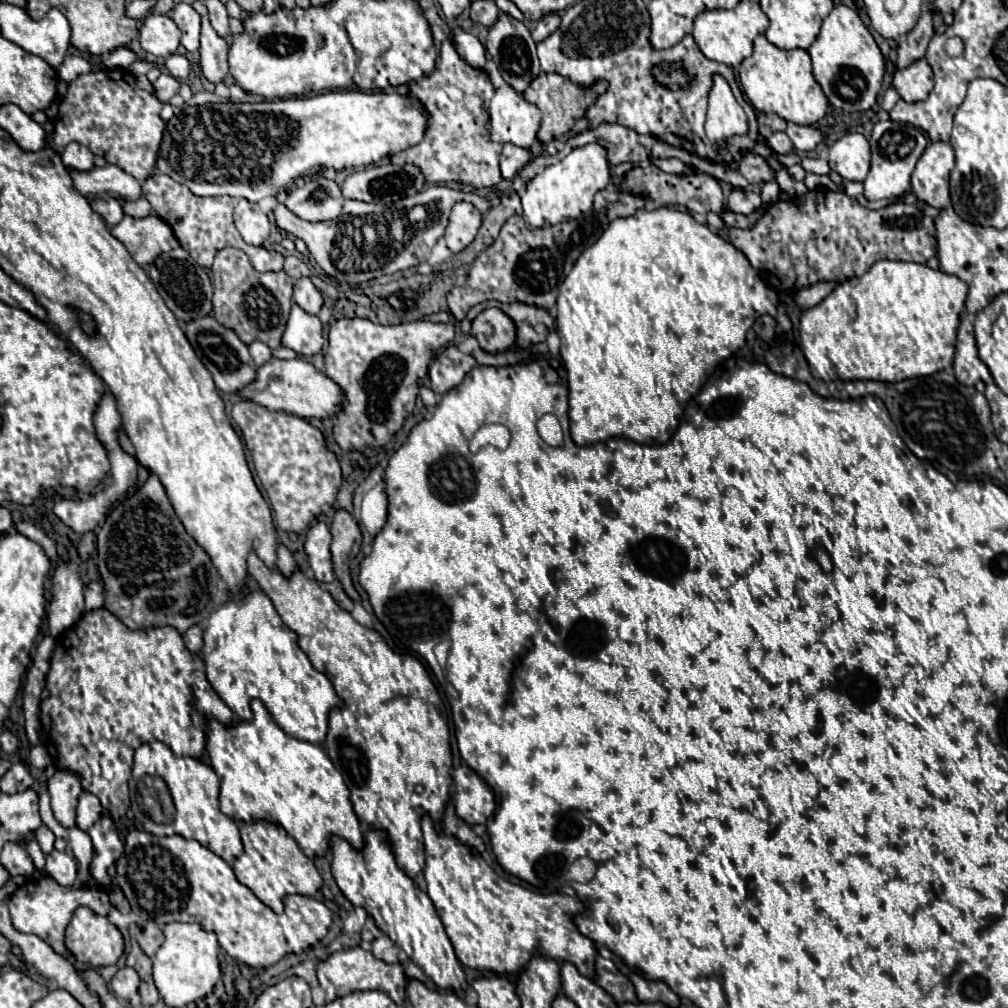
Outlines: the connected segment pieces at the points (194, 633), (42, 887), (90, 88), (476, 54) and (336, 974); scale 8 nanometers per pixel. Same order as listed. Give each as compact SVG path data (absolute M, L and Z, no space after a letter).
M191 626L187 632L185 632L185 644L187 644L187 648L191 650L191 652L199 652L201 650L201 646L203 646L203 630L199 628L199 626Z
M43 876L43 878L33 878L33 882L25 882L21 884L9 898L9 912L11 912L11 920L13 926L19 932L29 932L35 936L41 936L51 948L57 948L57 952L61 952L63 956L67 954L65 944L63 944L63 934L65 928L75 912L77 906L87 906L93 912L99 914L109 914L111 912L111 902L107 896L107 890L103 888L91 888L91 886L83 886L83 888L73 888L73 886L59 886L53 878Z
M89 72L69 84L63 102L59 104L55 132L47 138L47 146L61 154L69 142L79 142L93 154L103 156L109 164L123 168L137 180L145 180L155 170L153 164L165 128L159 112L161 102L151 92L141 90L131 72Z
M457 28L455 36L453 36L453 42L455 42L457 52L465 60L469 60L469 64L473 64L473 68L483 68L485 66L485 46L479 42L477 36Z
M361 946L331 954L325 962L321 962L317 966L317 978L319 978L319 984L327 992L327 1000L347 996L355 990L381 990L381 992L387 992L395 1004L403 1004L405 998L407 998L405 996L407 976L404 967L399 962L397 964L387 964L387 962L375 958L371 952L363 950Z

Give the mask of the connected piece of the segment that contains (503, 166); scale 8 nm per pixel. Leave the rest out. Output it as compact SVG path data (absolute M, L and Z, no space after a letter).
M505 144L500 158L500 172L505 180L513 178L523 166L527 166L533 158L533 152L529 148L521 148L515 144Z

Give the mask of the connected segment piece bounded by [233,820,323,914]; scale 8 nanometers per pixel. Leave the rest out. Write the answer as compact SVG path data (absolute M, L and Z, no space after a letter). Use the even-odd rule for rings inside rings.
M237 822L241 830L243 840L243 854L235 860L233 870L241 884L245 884L263 904L267 904L273 912L283 912L283 898L291 894L303 894L303 896L315 896L317 890L323 886L323 878L317 872L313 860L309 860L297 842L277 824L271 822Z

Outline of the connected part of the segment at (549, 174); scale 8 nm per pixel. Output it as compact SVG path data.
M585 144L573 148L563 160L547 166L541 174L527 182L527 192L521 198L523 216L531 228L541 228L545 224L553 226L579 218L583 212L589 212L593 208L593 196L597 194L597 190L606 188L610 180L607 150L603 146Z

